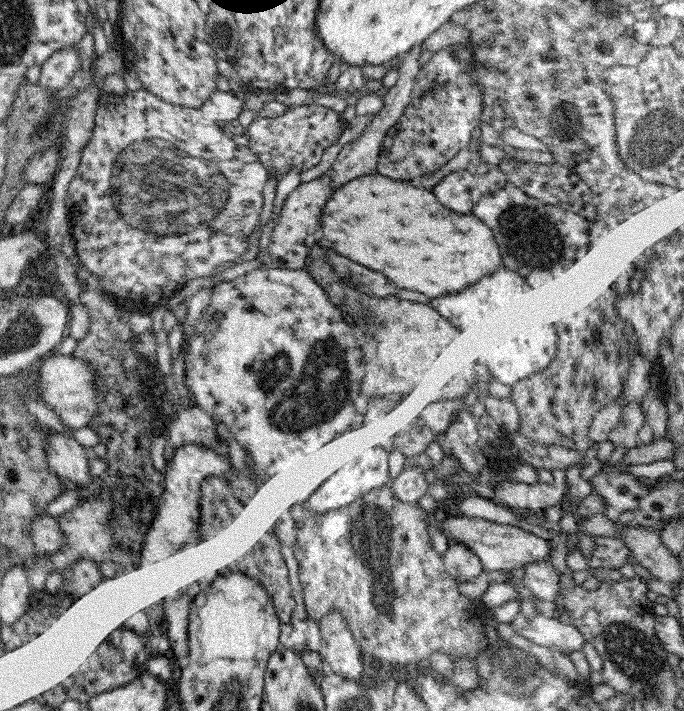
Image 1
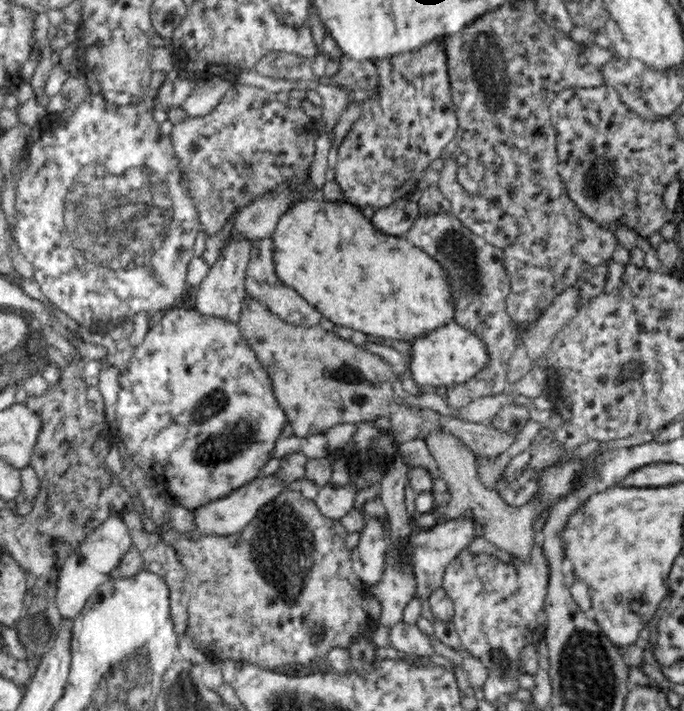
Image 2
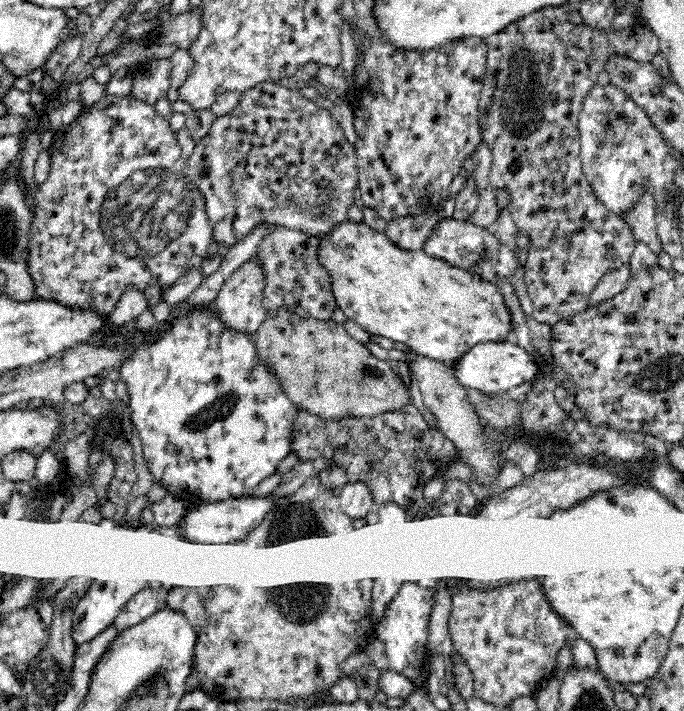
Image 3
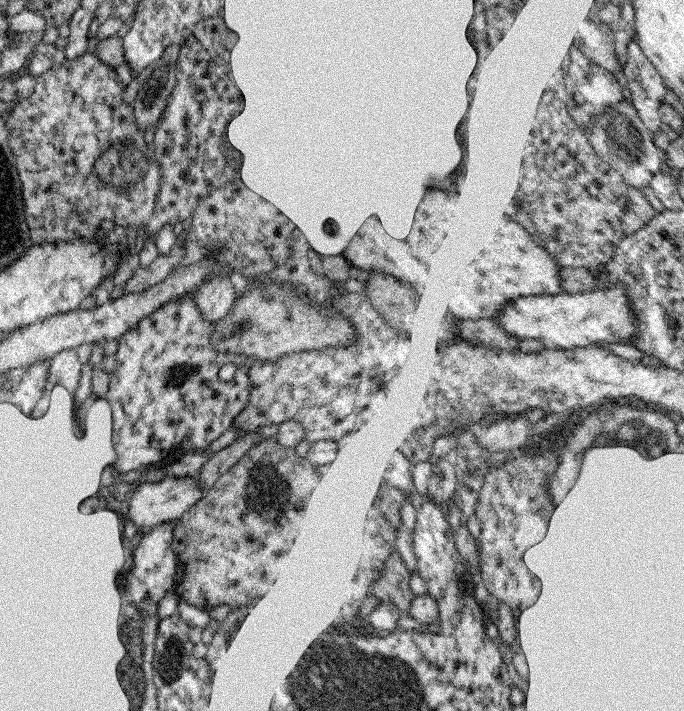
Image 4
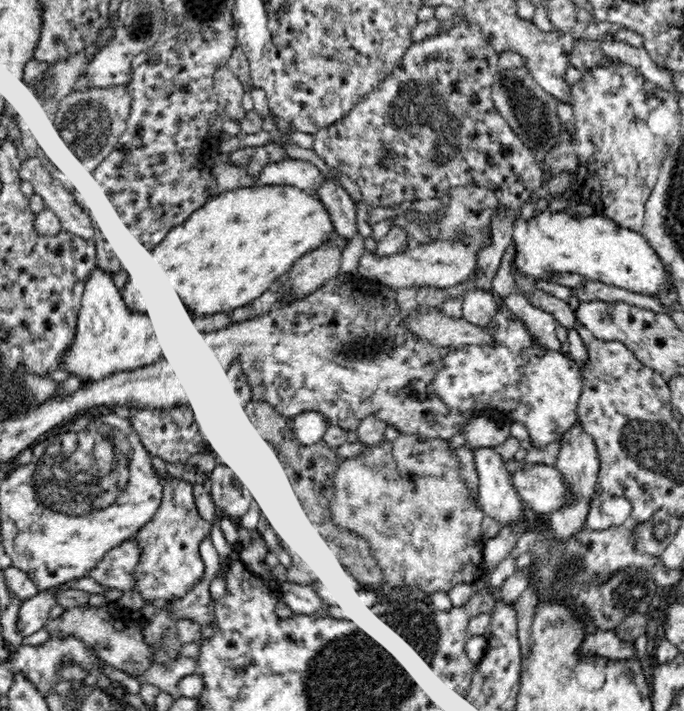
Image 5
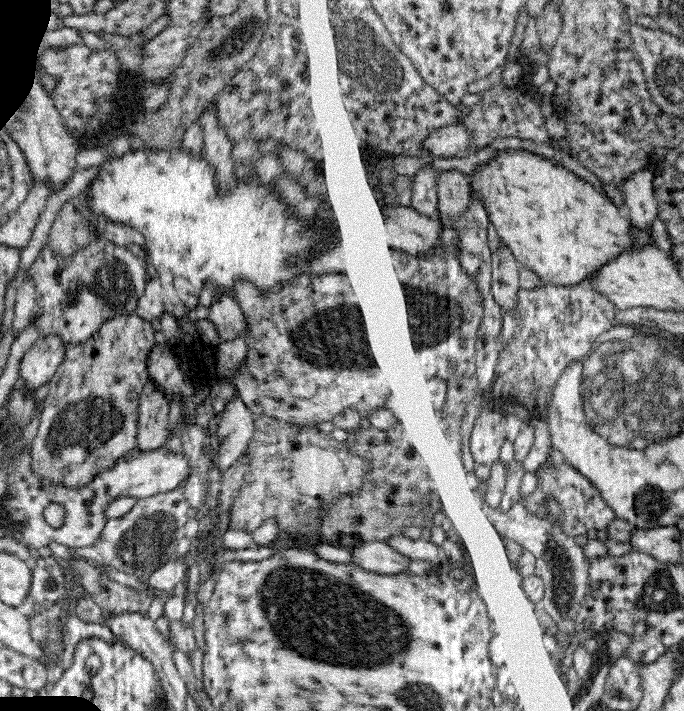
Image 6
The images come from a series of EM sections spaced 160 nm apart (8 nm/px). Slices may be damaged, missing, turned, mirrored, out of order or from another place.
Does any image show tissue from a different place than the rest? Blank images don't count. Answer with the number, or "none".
none

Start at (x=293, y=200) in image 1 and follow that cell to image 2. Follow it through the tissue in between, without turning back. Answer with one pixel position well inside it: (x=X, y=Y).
(x=221, y=294)

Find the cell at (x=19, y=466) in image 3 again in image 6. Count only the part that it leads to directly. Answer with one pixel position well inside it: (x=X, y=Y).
(x=42, y=361)

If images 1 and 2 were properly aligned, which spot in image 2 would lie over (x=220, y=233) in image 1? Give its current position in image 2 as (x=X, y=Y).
(x=163, y=269)

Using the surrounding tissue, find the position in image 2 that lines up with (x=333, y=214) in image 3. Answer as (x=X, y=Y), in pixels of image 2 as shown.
(x=305, y=210)

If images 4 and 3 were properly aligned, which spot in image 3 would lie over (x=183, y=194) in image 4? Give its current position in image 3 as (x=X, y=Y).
(x=211, y=234)

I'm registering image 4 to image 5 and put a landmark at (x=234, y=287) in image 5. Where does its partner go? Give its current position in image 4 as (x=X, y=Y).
(x=479, y=298)

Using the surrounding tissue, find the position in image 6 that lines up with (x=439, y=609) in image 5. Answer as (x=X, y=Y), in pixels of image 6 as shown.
(x=256, y=564)

